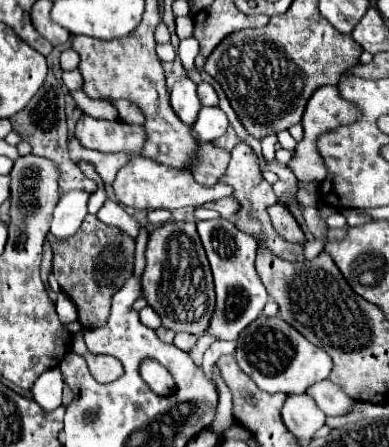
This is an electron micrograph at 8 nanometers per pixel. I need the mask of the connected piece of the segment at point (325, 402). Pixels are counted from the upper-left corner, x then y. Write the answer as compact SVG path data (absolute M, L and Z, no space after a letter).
M330 379L312 385L306 393L308 393L308 395L318 403L318 407L330 417L346 415L346 413L350 413L352 407L358 403L358 401L354 401L350 395L346 395L338 385L332 383Z

